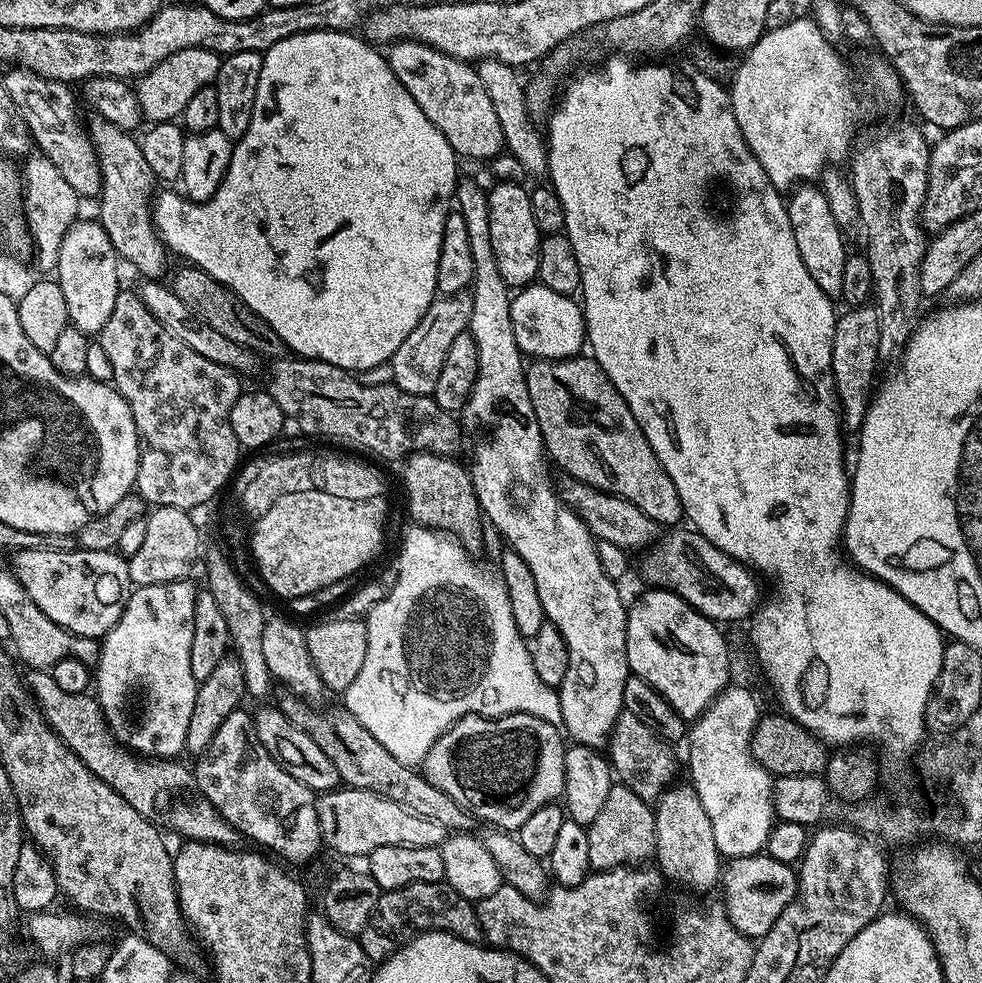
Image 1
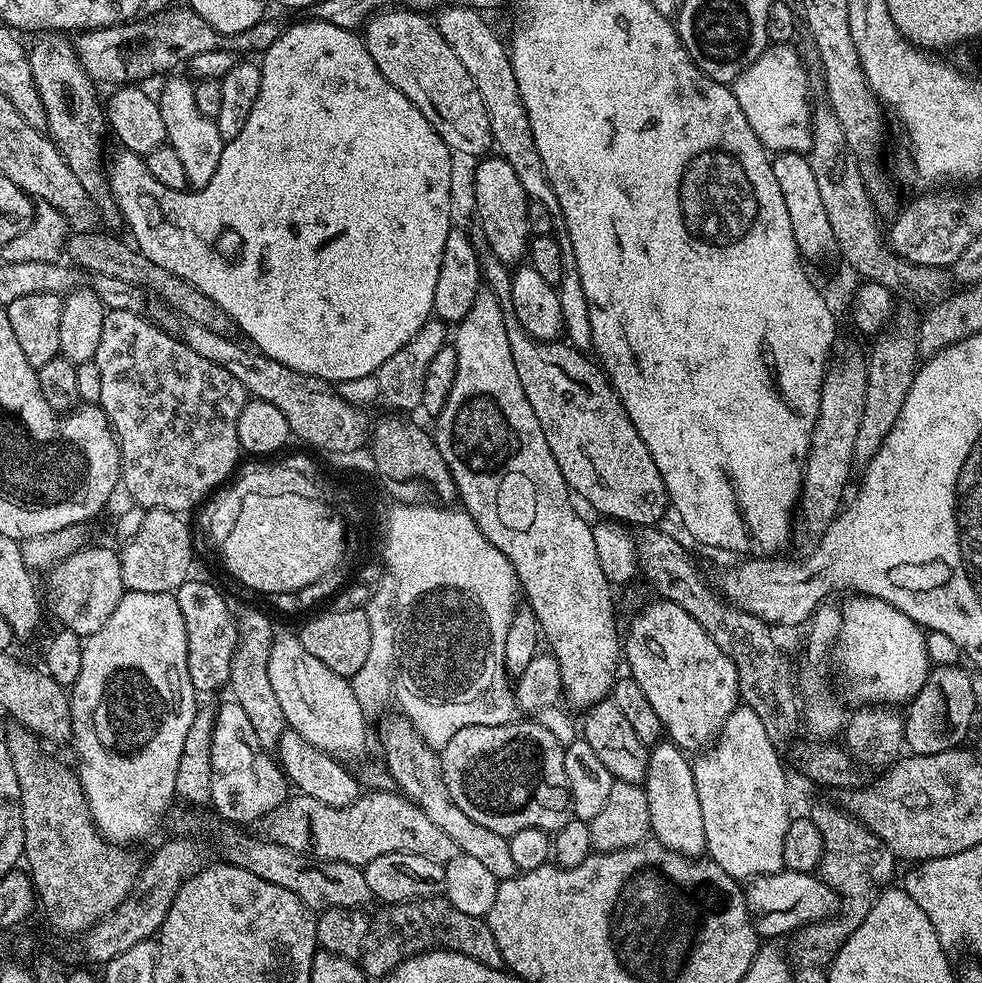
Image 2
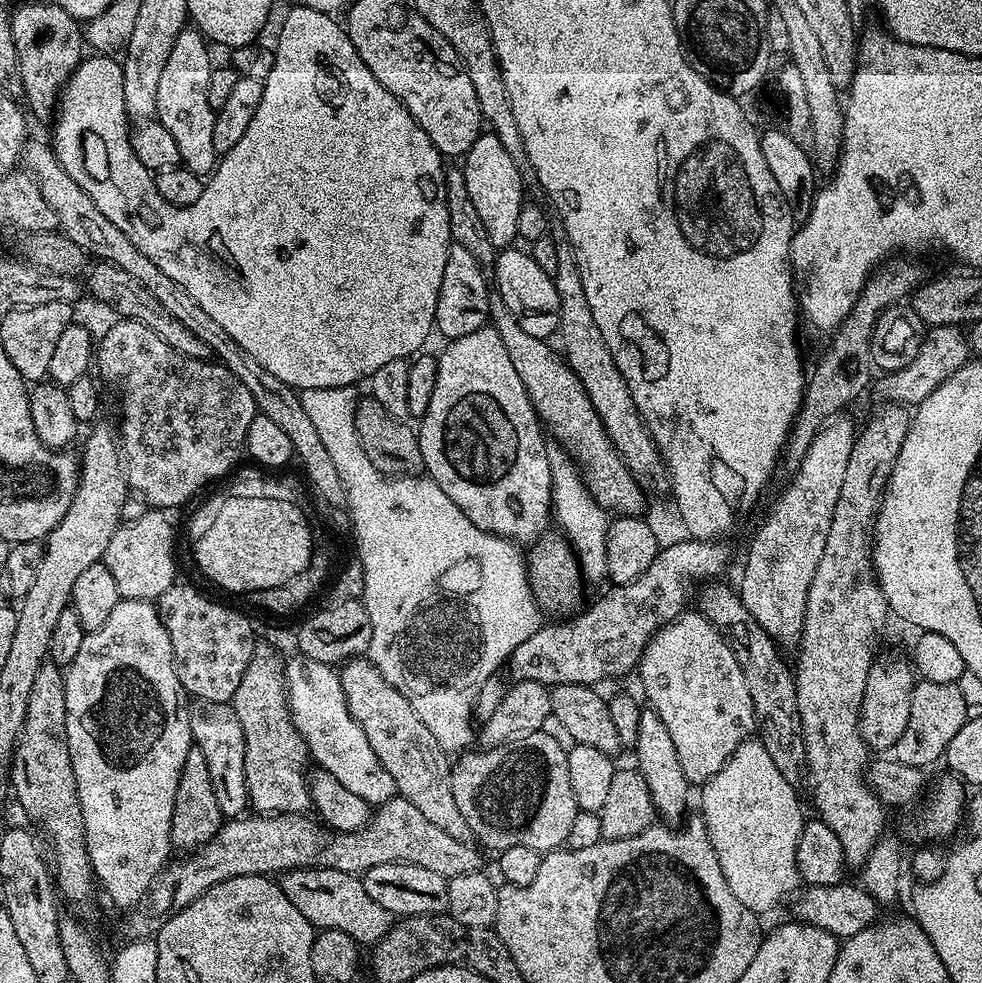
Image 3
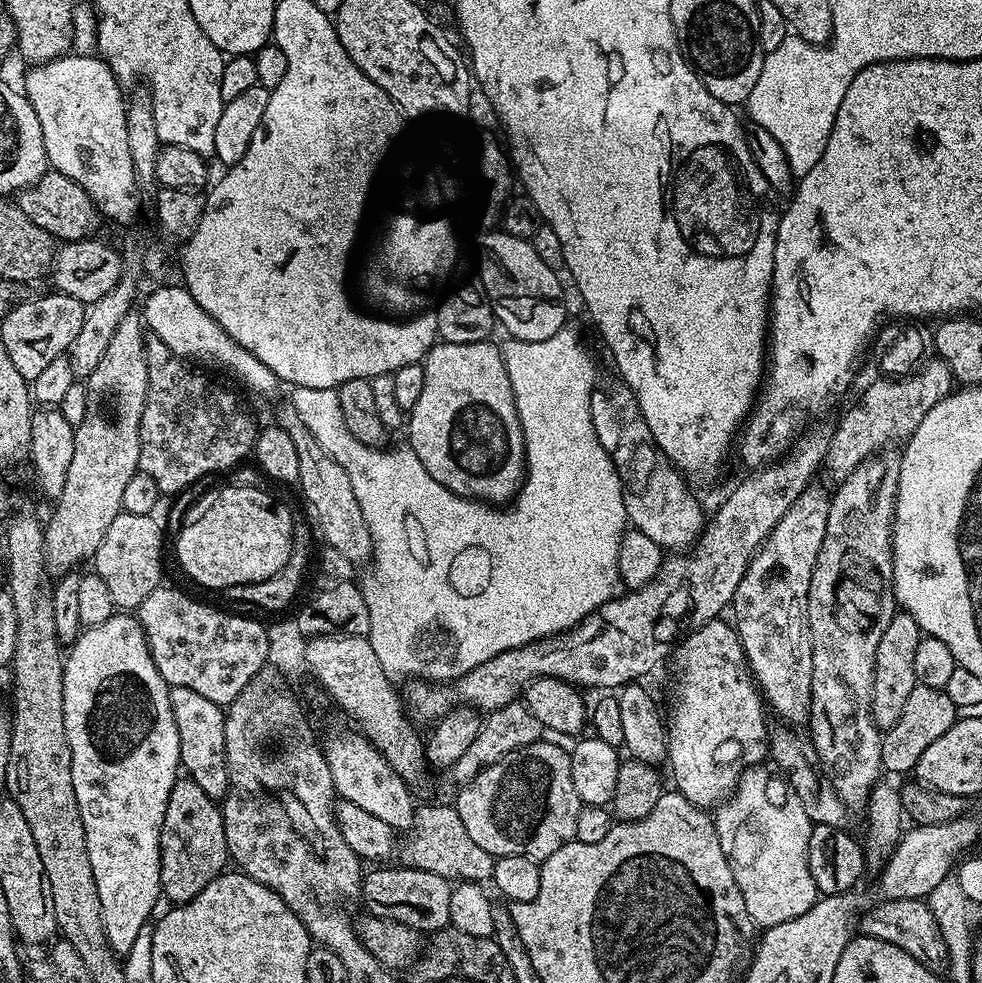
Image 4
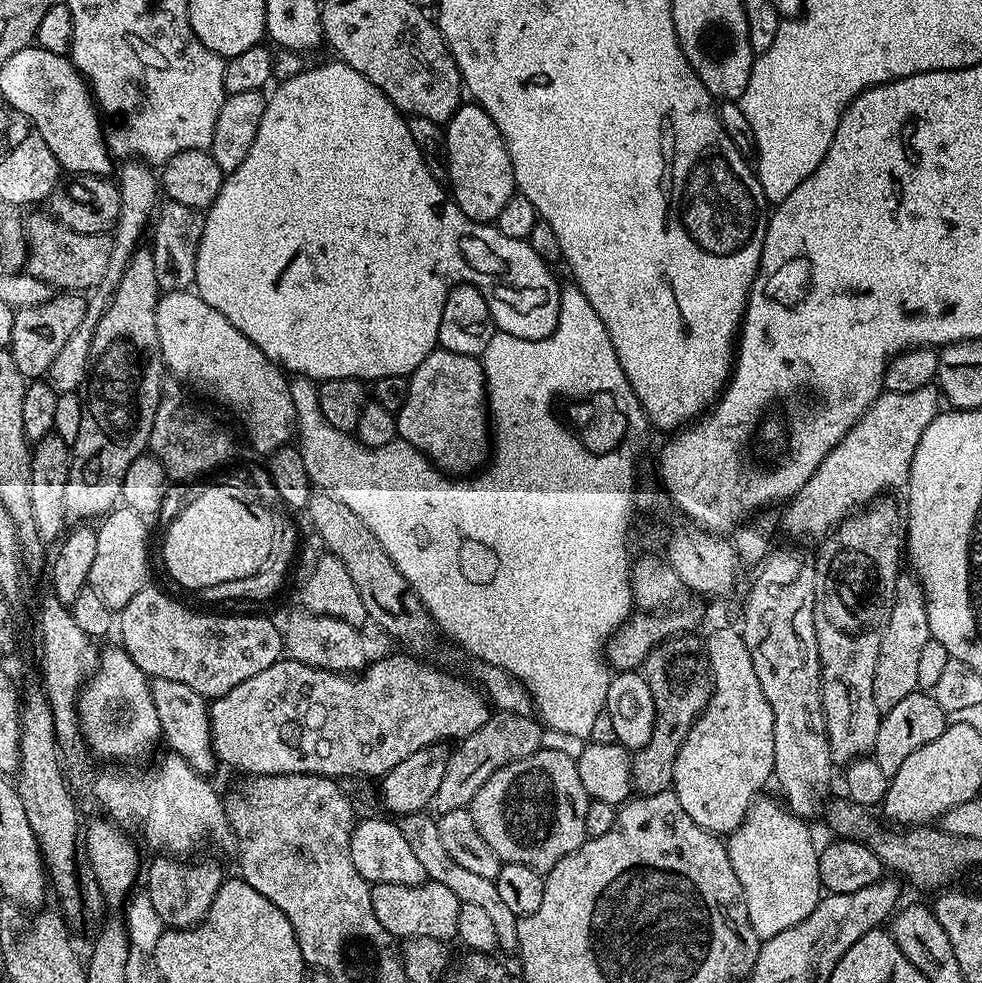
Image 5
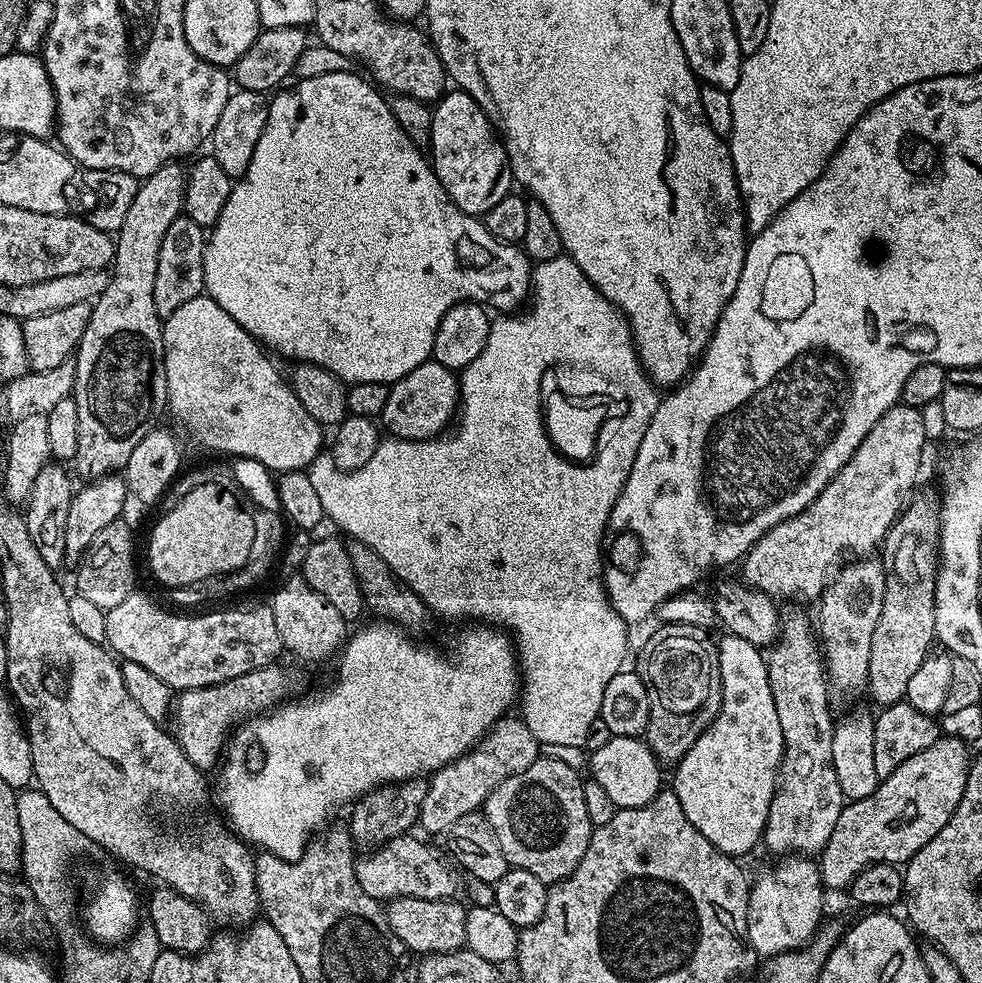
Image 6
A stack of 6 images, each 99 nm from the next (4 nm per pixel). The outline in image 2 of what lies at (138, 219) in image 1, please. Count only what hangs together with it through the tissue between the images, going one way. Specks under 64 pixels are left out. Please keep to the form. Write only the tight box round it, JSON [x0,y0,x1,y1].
[28,34,122,224]

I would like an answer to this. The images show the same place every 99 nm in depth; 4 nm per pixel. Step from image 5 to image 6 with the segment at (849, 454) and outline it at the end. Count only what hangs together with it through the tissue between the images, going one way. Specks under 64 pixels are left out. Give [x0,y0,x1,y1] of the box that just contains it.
[742,402,926,601]

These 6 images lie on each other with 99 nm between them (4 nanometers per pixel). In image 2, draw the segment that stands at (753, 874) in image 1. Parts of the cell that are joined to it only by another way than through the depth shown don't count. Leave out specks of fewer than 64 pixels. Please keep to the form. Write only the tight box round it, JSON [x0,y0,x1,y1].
[746,870,838,938]

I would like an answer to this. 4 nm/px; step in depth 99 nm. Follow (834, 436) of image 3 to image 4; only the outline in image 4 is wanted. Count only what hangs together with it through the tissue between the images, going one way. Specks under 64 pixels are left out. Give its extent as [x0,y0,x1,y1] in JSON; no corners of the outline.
[730,486,830,726]

